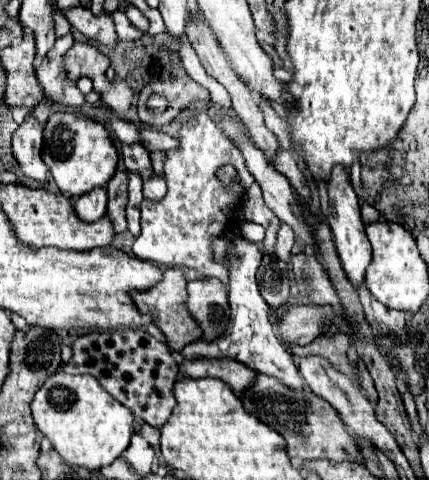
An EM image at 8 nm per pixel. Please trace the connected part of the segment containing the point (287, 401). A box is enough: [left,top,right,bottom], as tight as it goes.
[240,374,362,464]

